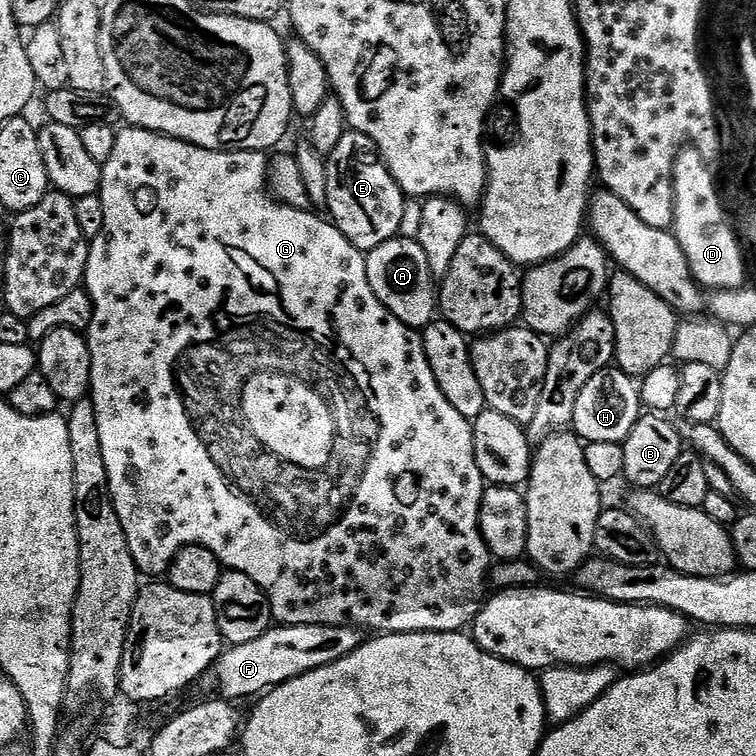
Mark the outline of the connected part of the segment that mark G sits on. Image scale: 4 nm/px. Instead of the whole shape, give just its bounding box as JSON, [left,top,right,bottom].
[84,126,490,634]

